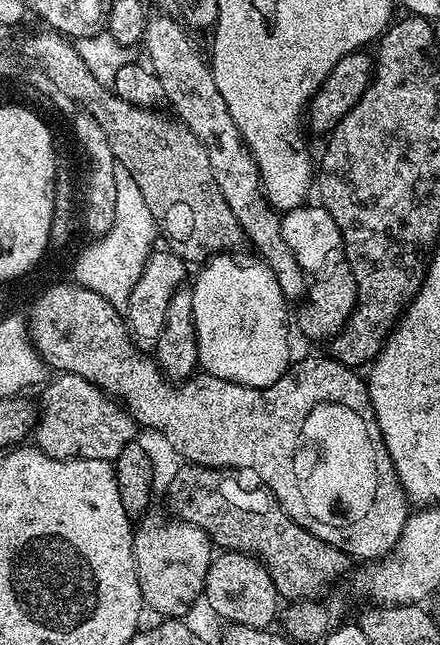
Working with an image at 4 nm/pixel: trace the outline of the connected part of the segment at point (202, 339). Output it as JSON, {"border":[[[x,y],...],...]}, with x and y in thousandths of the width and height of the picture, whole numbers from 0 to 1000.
{"border":[[[484,397],[452,417],[445,442],[432,447],[452,569],[564,602],[611,602],[659,569],[650,467],[607,409],[543,409],[527,397]]]}

